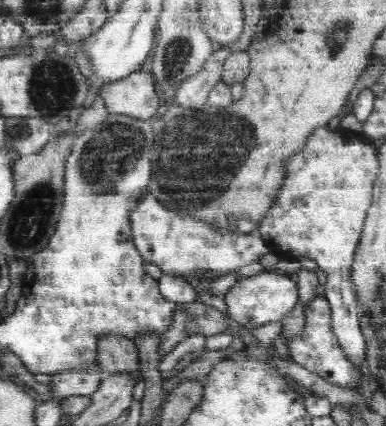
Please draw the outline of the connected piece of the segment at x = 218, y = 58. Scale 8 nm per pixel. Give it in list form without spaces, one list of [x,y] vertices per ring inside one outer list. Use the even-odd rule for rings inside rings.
[[[229,44],[214,51],[203,64],[203,67],[176,87],[175,103],[186,112],[199,110],[207,104],[211,89],[222,81],[225,59],[231,54]]]

